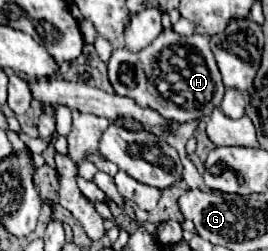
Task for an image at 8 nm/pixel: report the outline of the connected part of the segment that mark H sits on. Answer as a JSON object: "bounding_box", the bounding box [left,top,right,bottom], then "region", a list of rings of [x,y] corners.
{"bounding_box":[109,31,225,123],"region":[[[173,31],[161,33],[151,45],[139,53],[115,49],[109,63],[109,81],[117,95],[131,97],[139,105],[159,109],[159,113],[177,123],[207,117],[221,105],[225,87],[211,53],[209,41],[199,35],[179,37]]]}

